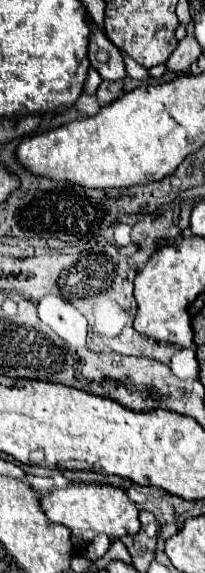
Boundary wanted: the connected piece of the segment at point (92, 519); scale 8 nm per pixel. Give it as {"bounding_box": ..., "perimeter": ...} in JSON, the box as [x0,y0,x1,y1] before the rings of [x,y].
{"bounding_box":[40,481,140,553],"perimeter":[[[74,481],[66,489],[56,489],[46,493],[42,497],[40,507],[52,523],[60,523],[72,529],[73,546],[82,545],[82,548],[75,548],[78,553],[82,552],[86,545],[90,545],[98,535],[108,535],[110,539],[118,539],[122,535],[136,533],[140,529],[136,503],[128,499],[124,489],[106,483]]]}

